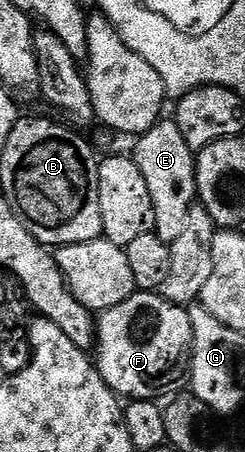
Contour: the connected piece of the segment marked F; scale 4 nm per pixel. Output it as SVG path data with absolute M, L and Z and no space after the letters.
M136 290L121 305L113 305L113 309L98 316L93 362L105 385L116 395L127 401L155 401L160 398L158 395L174 392L174 387L188 378L192 341L193 325L187 307L170 303L154 291Z

